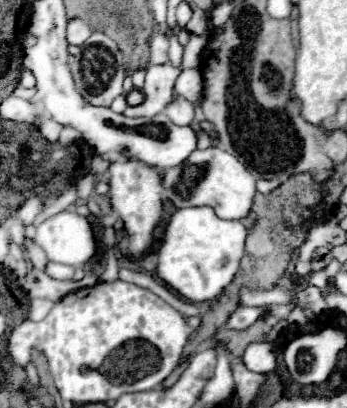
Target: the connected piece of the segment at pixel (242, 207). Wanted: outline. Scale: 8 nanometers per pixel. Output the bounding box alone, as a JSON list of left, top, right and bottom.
[164,147,256,219]

